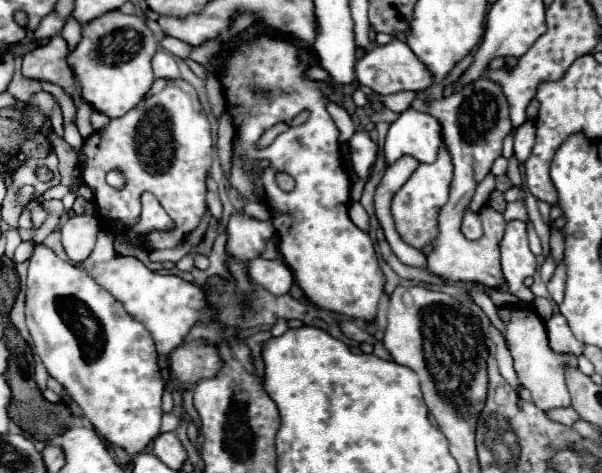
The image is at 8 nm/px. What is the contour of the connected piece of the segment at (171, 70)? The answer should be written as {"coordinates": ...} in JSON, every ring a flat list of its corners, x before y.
{"coordinates":[[157,50,151,64,153,64,153,72,155,72,157,78,169,78,169,80,179,78,179,68,177,68,175,58,171,54]]}

